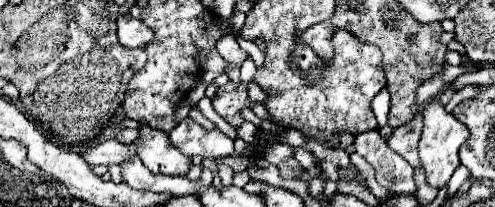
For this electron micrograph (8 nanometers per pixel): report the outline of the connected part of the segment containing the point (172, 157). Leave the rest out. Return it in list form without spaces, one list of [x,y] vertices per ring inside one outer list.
[[[139,124],[137,130],[139,130],[139,136],[135,140],[137,156],[153,174],[181,176],[189,170],[191,158],[181,154],[179,148],[171,144],[165,132],[151,128],[149,124]]]

